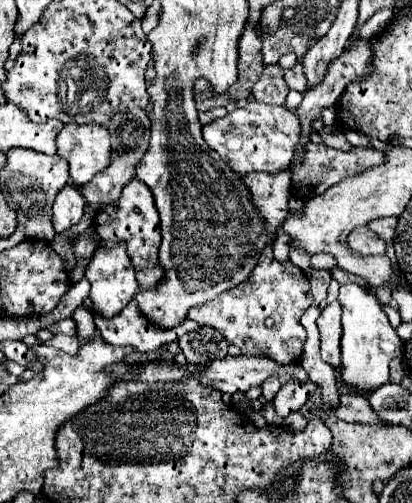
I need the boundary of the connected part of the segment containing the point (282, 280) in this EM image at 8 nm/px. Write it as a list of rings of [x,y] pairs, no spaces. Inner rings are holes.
[[[267,247],[263,249],[263,255],[251,273],[251,281],[243,283],[243,287],[223,293],[211,303],[193,307],[187,317],[201,325],[215,327],[229,343],[237,345],[243,355],[263,355],[275,359],[277,363],[293,363],[303,351],[305,329],[299,319],[309,305],[311,295],[305,272],[291,261],[275,261],[271,247]]]

